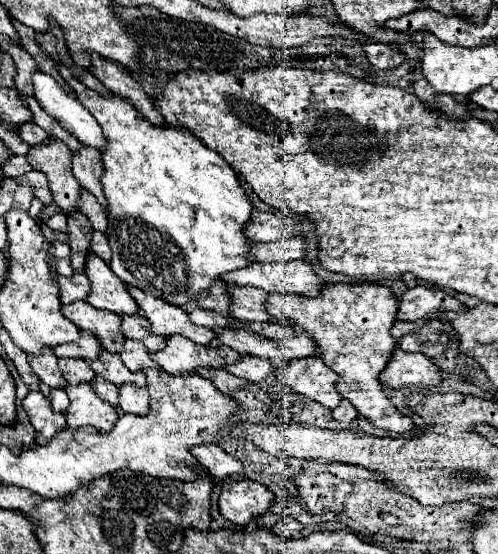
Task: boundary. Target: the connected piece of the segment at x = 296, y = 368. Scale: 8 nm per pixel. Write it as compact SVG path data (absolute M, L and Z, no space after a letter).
M319 357L295 359L277 371L277 381L281 385L329 409L337 407L341 399L339 391L335 389L337 379L339 375L335 375L335 371L331 371Z

